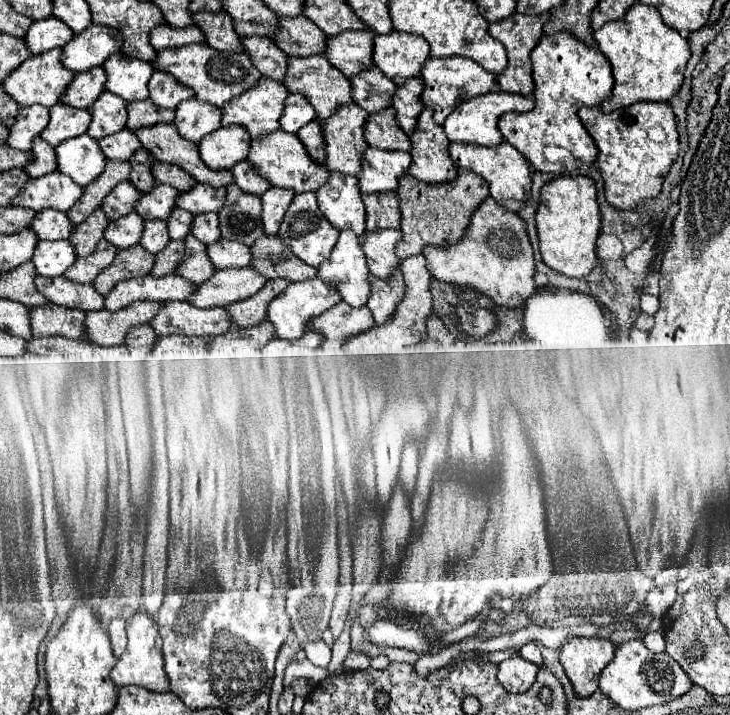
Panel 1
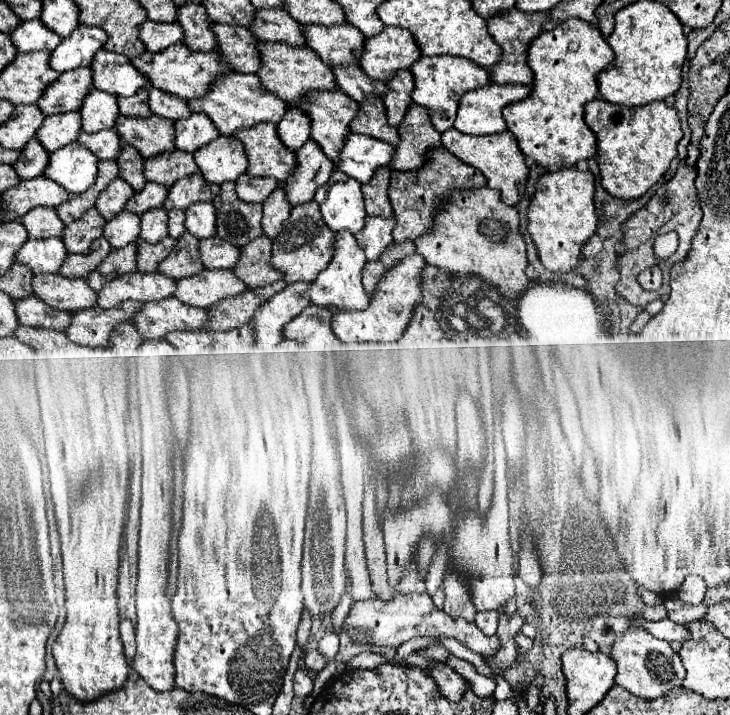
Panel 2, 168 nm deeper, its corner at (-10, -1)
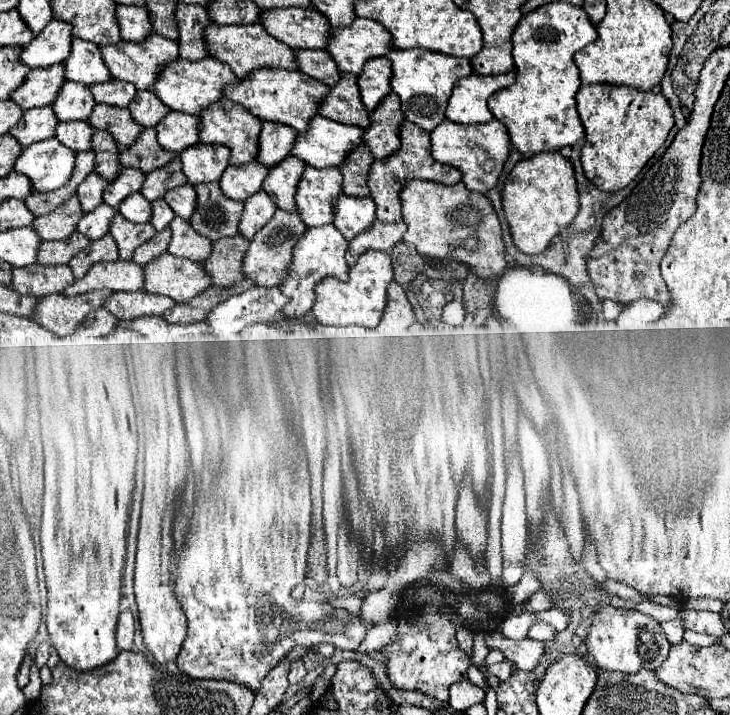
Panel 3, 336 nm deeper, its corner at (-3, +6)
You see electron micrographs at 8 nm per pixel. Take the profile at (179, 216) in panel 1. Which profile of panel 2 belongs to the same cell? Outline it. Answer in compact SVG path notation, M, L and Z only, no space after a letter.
M168 210L168 232L172 238L180 238L186 232L184 210Z

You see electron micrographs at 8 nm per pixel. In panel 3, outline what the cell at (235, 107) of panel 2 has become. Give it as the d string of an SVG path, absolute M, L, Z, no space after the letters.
M177 59L161 69L157 75L157 81L149 85L149 91L153 91L169 109L173 111L183 111L183 113L193 113L199 115L201 109L207 105L215 103L221 99L225 83L237 83L239 79L235 73L229 69L229 65L217 61L217 59L201 59L201 61L187 61L187 59Z

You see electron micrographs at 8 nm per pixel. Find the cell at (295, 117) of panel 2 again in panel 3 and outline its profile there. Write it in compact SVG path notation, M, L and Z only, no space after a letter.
M263 123L261 135L259 135L259 153L257 161L265 167L273 167L279 161L283 161L289 155L289 149L293 147L297 131L293 127L281 125L281 123Z

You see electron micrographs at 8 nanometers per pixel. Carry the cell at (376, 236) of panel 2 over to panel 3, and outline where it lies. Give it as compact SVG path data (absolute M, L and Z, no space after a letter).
M339 195L333 209L333 225L343 233L347 241L365 231L375 221L375 203L371 197Z

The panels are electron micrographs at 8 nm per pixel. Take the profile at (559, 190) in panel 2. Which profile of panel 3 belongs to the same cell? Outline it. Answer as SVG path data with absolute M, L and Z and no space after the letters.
M545 151L521 159L509 173L509 179L503 183L501 203L513 245L527 255L543 253L559 229L567 227L579 211L577 183L571 161L565 159L559 151Z

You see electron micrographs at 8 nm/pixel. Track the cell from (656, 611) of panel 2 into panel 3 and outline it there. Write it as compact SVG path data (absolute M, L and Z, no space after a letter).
M603 605L593 613L593 623L589 635L585 639L589 659L603 669L621 671L621 673L637 673L639 669L655 671L669 653L669 641L661 629L661 625L639 611L615 609L611 605Z

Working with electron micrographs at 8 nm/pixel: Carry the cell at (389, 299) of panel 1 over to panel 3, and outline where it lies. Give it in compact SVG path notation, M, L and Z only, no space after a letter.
M373 221L373 225L365 233L359 233L357 237L353 237L353 241L349 241L349 247L345 253L347 265L353 265L357 257L367 249L379 249L379 251L393 249L393 245L403 239L405 229L407 225L403 221L397 221L397 223Z

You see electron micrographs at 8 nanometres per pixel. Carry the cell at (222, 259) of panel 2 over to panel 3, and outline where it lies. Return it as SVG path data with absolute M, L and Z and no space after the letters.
M175 217L171 221L171 243L167 251L175 257L185 257L191 261L205 261L211 253L211 241L207 237L201 237L185 219Z

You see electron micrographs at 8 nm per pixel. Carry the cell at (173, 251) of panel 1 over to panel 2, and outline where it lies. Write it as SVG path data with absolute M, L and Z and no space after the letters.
M166 236L158 244L146 244L138 240L138 272L158 272L160 260L166 260L168 254L176 248L176 238Z

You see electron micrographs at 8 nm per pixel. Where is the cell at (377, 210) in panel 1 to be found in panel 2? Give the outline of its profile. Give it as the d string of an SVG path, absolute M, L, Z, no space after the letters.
M380 168L374 174L374 178L362 186L368 216L392 218L392 204L390 204L388 188L390 188L390 170L388 168Z

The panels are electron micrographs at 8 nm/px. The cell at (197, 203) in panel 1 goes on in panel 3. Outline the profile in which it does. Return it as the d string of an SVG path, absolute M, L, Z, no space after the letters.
M175 157L173 161L169 161L169 165L161 167L161 169L153 169L145 175L145 185L141 189L141 193L149 199L161 199L169 189L175 189L177 185L185 185L185 175L181 171L181 161Z

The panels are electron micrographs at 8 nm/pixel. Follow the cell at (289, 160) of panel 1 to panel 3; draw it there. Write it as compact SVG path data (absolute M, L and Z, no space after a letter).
M219 99L201 111L199 121L201 121L199 141L227 145L231 149L231 165L245 165L245 163L251 163L255 159L257 139L259 139L263 123L257 117L253 117L247 109L243 109L241 105L237 105L229 99Z

